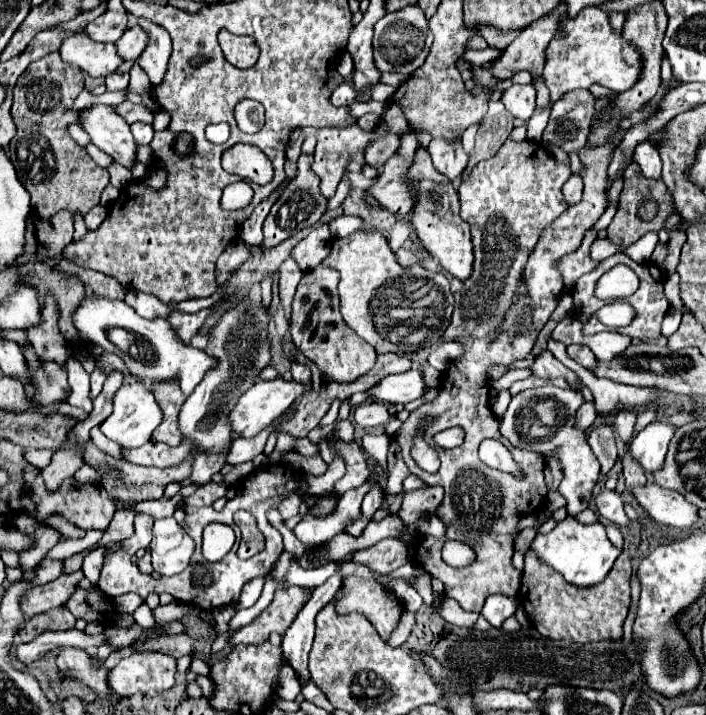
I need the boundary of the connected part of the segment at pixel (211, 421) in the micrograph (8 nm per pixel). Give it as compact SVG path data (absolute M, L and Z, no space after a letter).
M248 304L232 306L222 316L222 320L212 328L208 346L204 348L206 354L218 360L218 368L208 372L208 376L204 376L200 386L194 388L190 398L182 404L180 432L184 434L184 440L178 446L156 444L154 440L150 440L148 444L134 450L122 448L124 458L140 466L168 468L168 466L178 466L188 456L192 456L192 472L190 472L192 484L198 488L208 484L212 476L222 470L232 446L232 432L226 422L228 412L234 408L238 396L256 382L260 370L266 368L270 362L270 348L268 348L268 334L266 334L268 320L270 316L262 306L248 306Z

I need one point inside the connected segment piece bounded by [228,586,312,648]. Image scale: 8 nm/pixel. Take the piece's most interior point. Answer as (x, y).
(278, 616)

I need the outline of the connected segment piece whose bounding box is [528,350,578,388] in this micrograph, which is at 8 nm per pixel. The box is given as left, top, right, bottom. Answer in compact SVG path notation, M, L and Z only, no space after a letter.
M548 350L534 356L534 362L532 362L532 366L528 366L528 370L532 372L532 376L546 378L546 380L564 378L564 380L568 380L568 384L572 388L578 388L578 376L572 370L568 370L558 358L554 358L554 354Z

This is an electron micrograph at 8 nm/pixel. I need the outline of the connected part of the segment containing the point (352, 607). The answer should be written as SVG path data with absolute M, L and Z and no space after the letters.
M356 576L344 578L346 596L336 604L336 612L360 612L378 630L382 640L388 640L392 630L398 626L400 600L386 600L386 590L378 582L368 582Z

